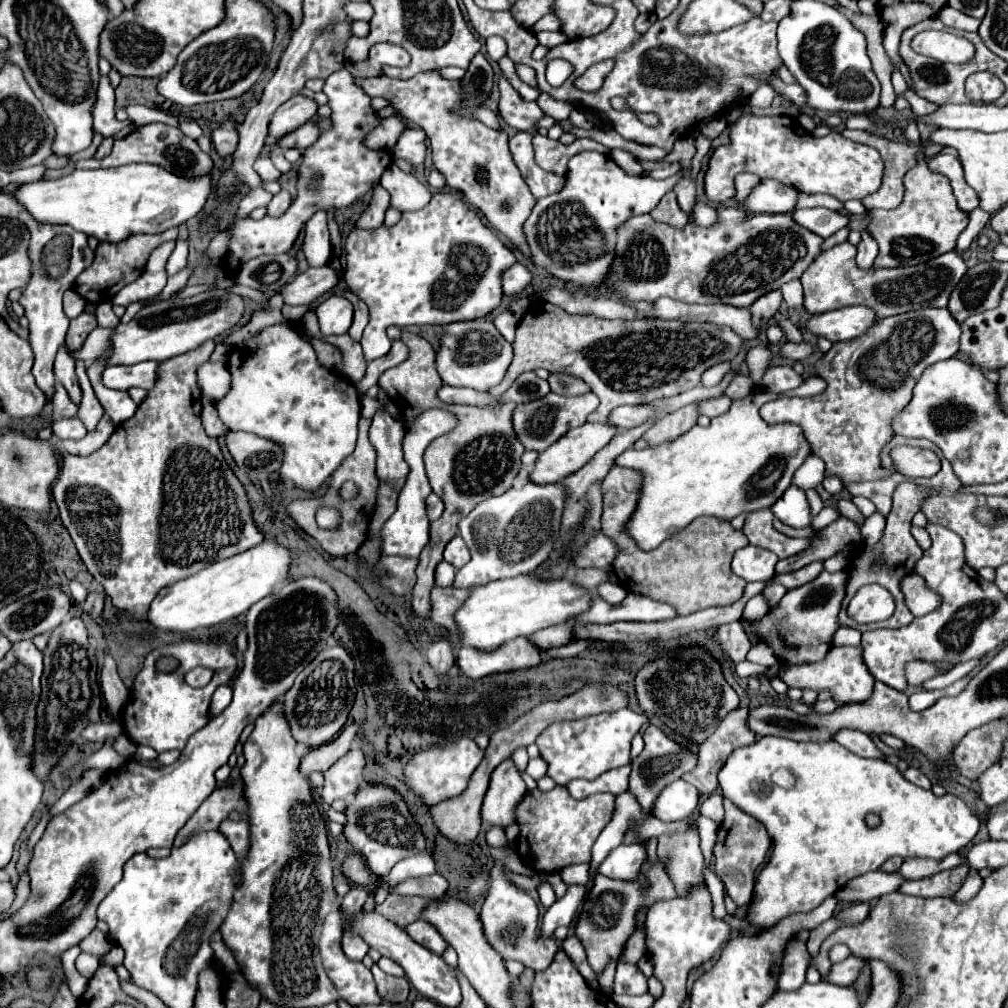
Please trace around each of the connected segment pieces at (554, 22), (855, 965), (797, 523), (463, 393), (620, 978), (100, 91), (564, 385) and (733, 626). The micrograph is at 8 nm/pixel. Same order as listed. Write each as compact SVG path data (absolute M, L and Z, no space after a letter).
M547 14L547 16L543 16L539 22L535 22L533 26L531 26L531 32L541 32L541 30L559 30L559 20L553 16L553 14Z
M849 956L843 962L831 964L831 968L829 968L829 972L827 972L827 976L823 980L831 982L831 984L837 984L837 986L851 986L855 982L855 978L859 976L859 970L865 964L867 964L867 960Z
M795 484L785 490L785 494L777 500L771 510L783 524L789 524L793 528L805 528L811 524L809 502L805 498L805 492Z
M441 386L437 390L437 396L445 404L477 404L477 406L485 406L485 404L491 402L491 398L487 394L481 394L481 392L471 390L471 388L457 388L457 386Z
M623 954L617 958L617 972L615 972L615 994L645 994L647 992L647 978L637 968L637 964L629 964L623 960Z
M101 78L99 80L99 88L97 88L97 100L93 106L93 126L103 134L103 136L111 136L113 134L113 126L121 126L115 120L115 92L113 86L109 84L109 78Z
M563 372L549 374L547 382L549 382L551 392L555 392L559 396L581 396L581 394L589 392L589 386L581 378L569 376L569 374L563 374Z
M731 622L725 626L719 626L717 634L715 634L717 642L723 646L723 652L737 664L741 660L745 660L751 644L749 638L741 626L741 622Z

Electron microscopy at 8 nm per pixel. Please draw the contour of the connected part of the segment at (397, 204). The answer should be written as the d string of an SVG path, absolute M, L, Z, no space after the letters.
M395 164L383 172L379 184L391 194L391 206L399 212L415 212L431 202L431 190Z

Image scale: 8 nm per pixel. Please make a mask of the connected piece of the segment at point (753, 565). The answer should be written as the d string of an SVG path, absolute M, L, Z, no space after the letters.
M749 544L735 552L731 569L745 582L767 582L775 574L777 560L779 558L773 552Z

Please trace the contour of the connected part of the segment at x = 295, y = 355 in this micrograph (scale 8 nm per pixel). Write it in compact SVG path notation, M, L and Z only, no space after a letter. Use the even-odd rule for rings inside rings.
M273 324L257 332L251 340L245 340L231 348L229 352L229 372L231 372L231 388L229 392L215 402L217 414L221 422L237 432L251 432L261 438L273 440L283 448L283 466L281 476L291 480L295 488L315 492L331 474L339 468L339 464L355 450L357 440L357 422L359 422L359 394L353 382L333 370L323 366L317 360L317 354L309 340L301 336L301 332L293 324ZM235 354L241 356L239 366L235 368Z

